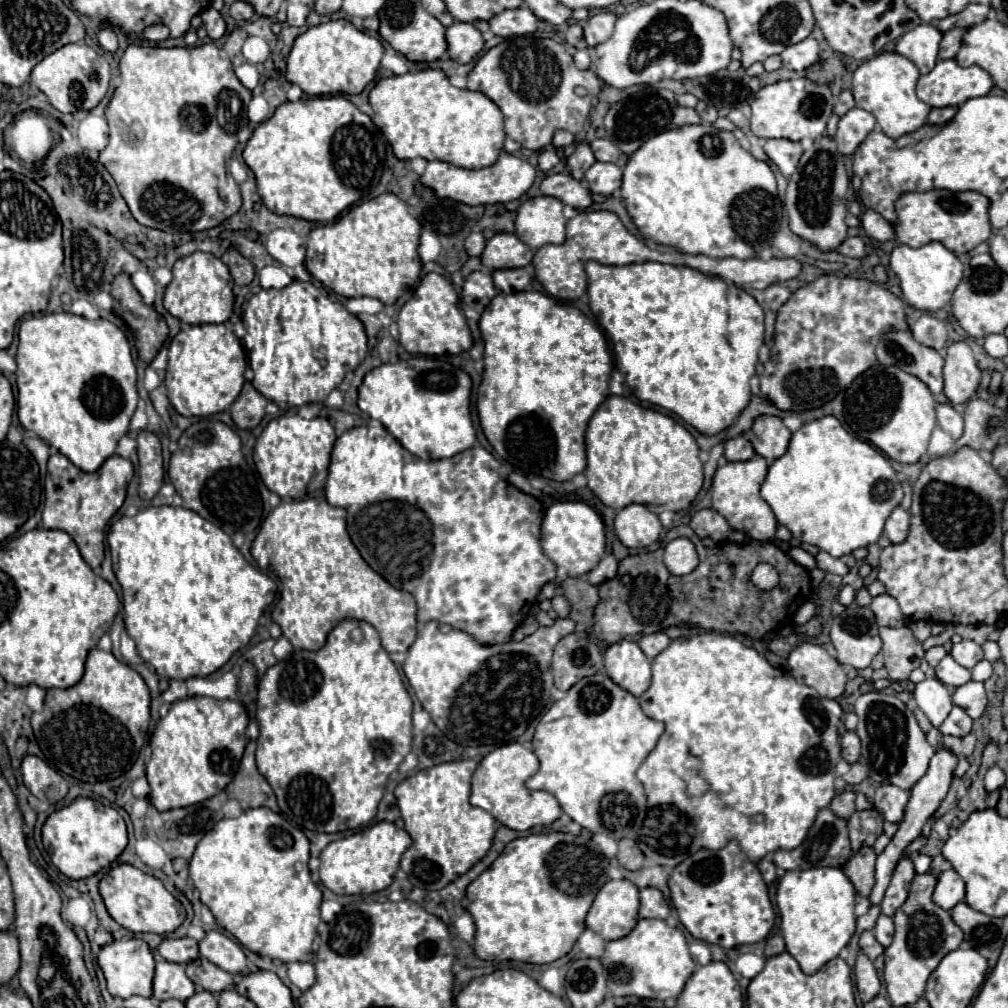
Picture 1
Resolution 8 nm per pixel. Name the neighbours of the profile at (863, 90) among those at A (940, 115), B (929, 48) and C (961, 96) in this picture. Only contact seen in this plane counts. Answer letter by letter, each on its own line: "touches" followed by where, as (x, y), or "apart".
A: touches (928, 115)
B: touches (907, 58)
C: touches (918, 96)

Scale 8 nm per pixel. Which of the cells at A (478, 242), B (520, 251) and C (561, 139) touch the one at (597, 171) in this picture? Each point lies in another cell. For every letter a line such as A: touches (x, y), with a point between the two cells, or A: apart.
A: apart
B: apart
C: apart

